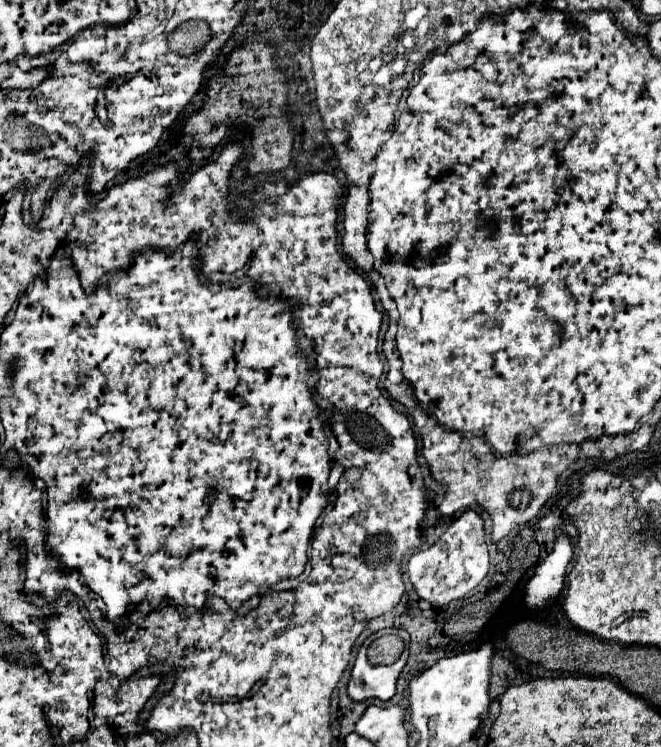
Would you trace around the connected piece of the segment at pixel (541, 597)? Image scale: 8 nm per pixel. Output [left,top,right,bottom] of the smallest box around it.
[526,534,572,608]

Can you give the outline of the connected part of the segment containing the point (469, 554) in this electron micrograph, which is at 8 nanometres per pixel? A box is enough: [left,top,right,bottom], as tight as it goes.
[406,510,488,606]

